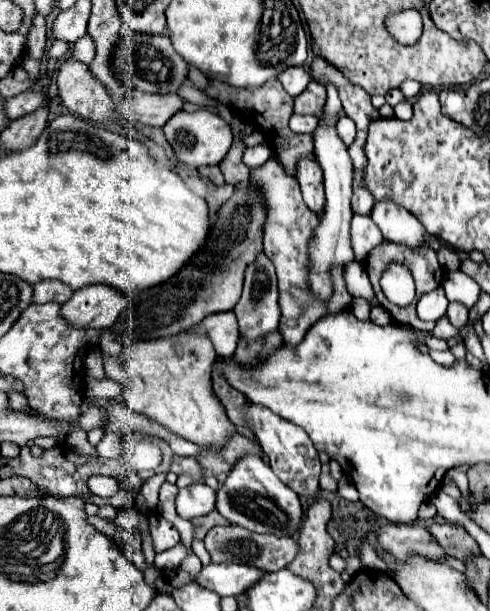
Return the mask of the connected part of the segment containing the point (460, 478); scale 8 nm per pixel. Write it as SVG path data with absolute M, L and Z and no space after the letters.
M450 470L450 472L448 472L448 476L452 476L452 480L456 482L456 486L460 488L462 498L467 500L471 493L469 490L468 478L466 478L466 474L464 474L464 472L458 472L458 470Z

